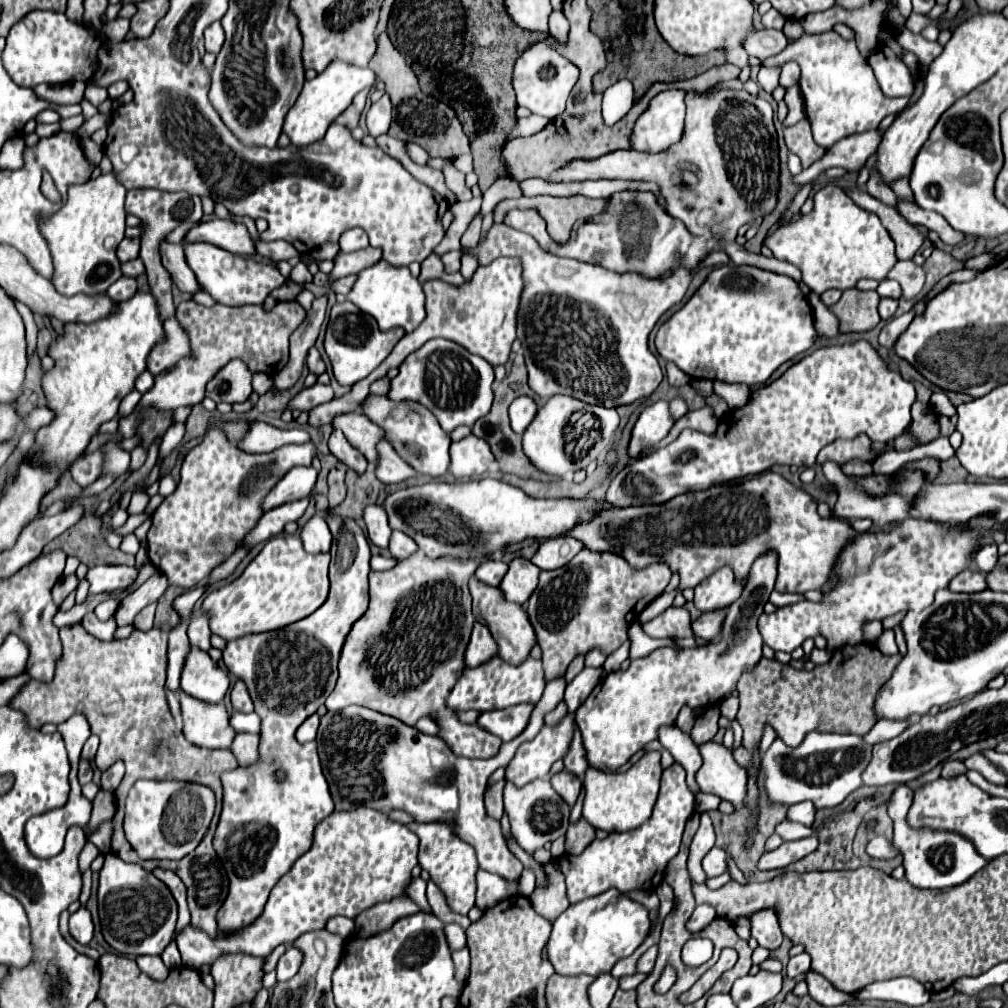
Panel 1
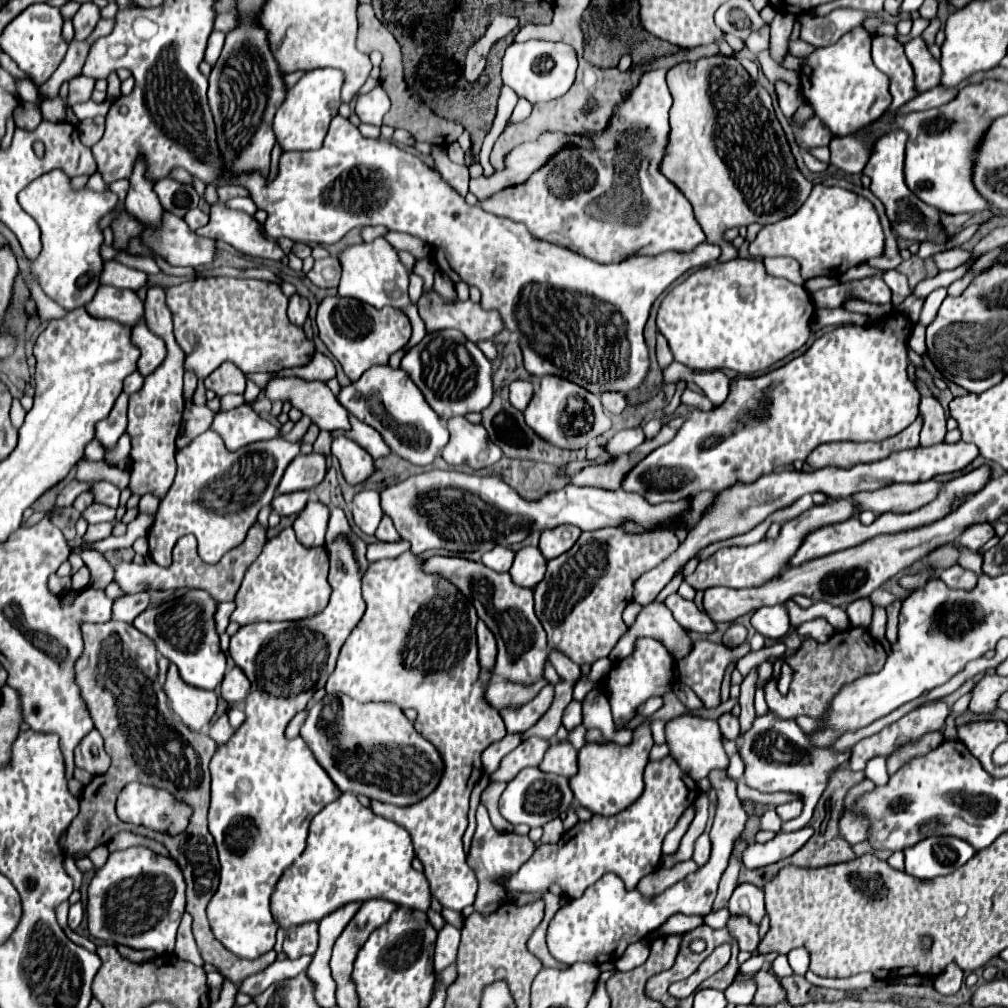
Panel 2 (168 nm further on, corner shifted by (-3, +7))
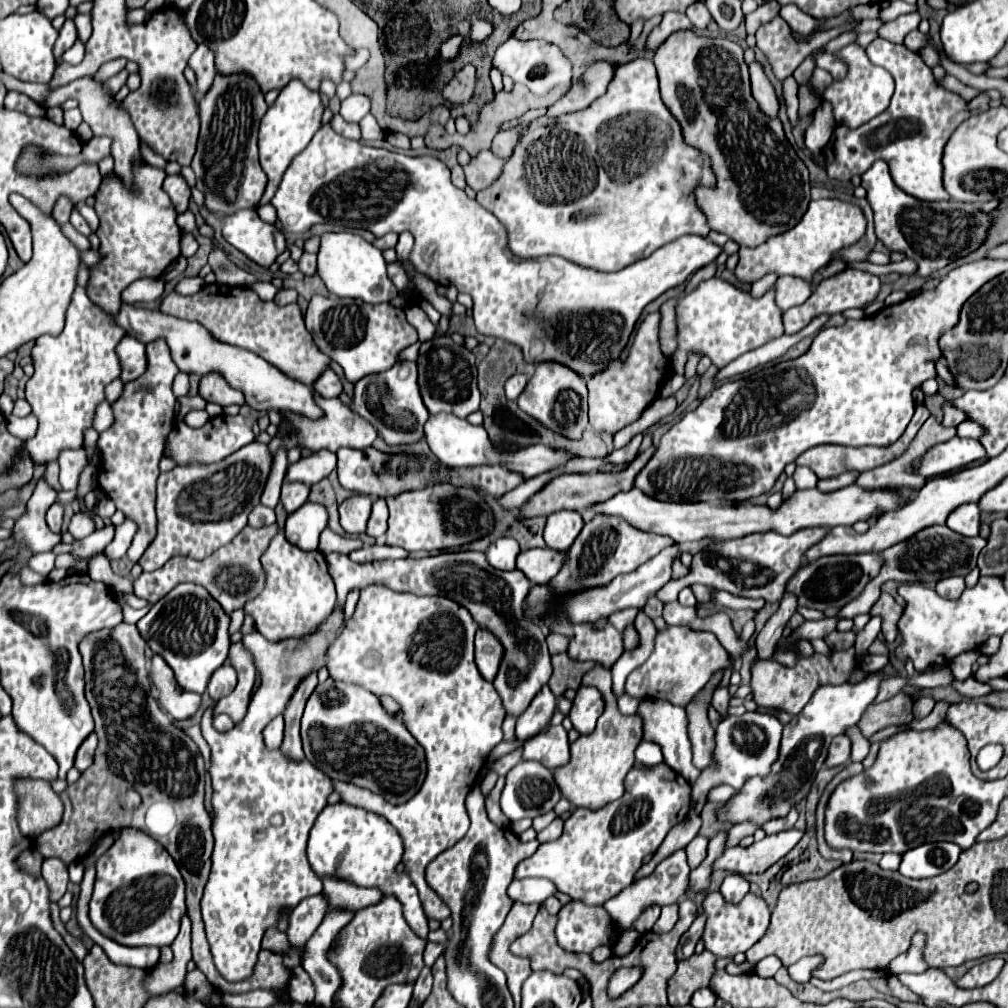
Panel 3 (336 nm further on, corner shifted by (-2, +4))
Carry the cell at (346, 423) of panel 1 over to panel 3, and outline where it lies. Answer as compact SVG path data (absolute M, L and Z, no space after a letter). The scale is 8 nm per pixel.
M129 304L121 306L121 312L115 316L115 322L121 324L121 328L125 328L129 336L137 338L143 344L163 338L171 350L173 362L177 364L177 368L181 372L187 372L187 374L193 372L197 376L205 376L211 372L221 374L229 382L231 388L243 392L245 402L255 410L289 410L289 412L297 412L297 414L303 414L309 418L321 416L321 410L317 408L309 386L289 380L283 372L273 368L269 362L265 362L257 354L217 340L215 336L209 334L209 330L205 330L197 322L179 320L179 318L167 316L159 310L135 308Z

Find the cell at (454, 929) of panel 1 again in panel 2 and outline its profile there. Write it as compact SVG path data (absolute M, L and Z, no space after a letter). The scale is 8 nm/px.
M446 923L438 933L438 945L434 953L434 967L438 973L442 973L448 965L456 961L458 945L460 945L460 929Z

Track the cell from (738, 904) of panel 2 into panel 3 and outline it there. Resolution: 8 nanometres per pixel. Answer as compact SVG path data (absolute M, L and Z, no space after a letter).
M729 874L725 876L723 884L721 884L721 894L725 896L725 900L741 900L741 896L745 896L745 892L749 892L749 882L741 876L741 874Z

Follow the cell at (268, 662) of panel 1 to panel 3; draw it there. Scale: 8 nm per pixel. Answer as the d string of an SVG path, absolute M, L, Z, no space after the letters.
M333 612L317 634L277 644L265 640L257 630L247 634L243 644L251 650L255 668L261 674L261 686L249 704L247 716L229 732L217 732L211 726L214 705L201 716L201 734L211 748L215 808L215 850L201 912L215 968L229 982L253 974L263 932L277 924L281 906L295 908L303 898L323 890L319 876L307 862L305 846L317 814L327 806L327 796L333 792L331 780L309 762L291 762L279 750L267 750L261 730L273 716L283 714L297 680L309 668L319 670L325 664L325 652L341 622L343 612Z

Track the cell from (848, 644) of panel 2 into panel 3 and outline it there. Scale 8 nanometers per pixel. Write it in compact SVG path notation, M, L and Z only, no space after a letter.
M841 650L841 652L831 652L829 656L823 654L813 654L811 658L801 658L795 668L781 666L771 660L761 660L755 658L751 662L751 688L755 702L763 708L783 708L791 716L797 716L801 708L809 702L813 696L815 688L821 684L845 684L849 678L851 668L855 668L855 650Z

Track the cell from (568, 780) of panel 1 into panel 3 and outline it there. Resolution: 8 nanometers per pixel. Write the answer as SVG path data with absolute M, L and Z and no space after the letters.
M549 726L523 742L523 760L537 760L547 768L557 768L569 760L569 740L563 726Z

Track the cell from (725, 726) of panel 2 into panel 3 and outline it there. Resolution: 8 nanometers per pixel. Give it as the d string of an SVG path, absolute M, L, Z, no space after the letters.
M719 686L717 690L715 690L715 694L713 694L713 700L711 700L711 704L713 704L713 708L717 710L717 712L721 712L721 714L725 714L725 710L727 710L727 706L729 706L729 688L727 686Z

